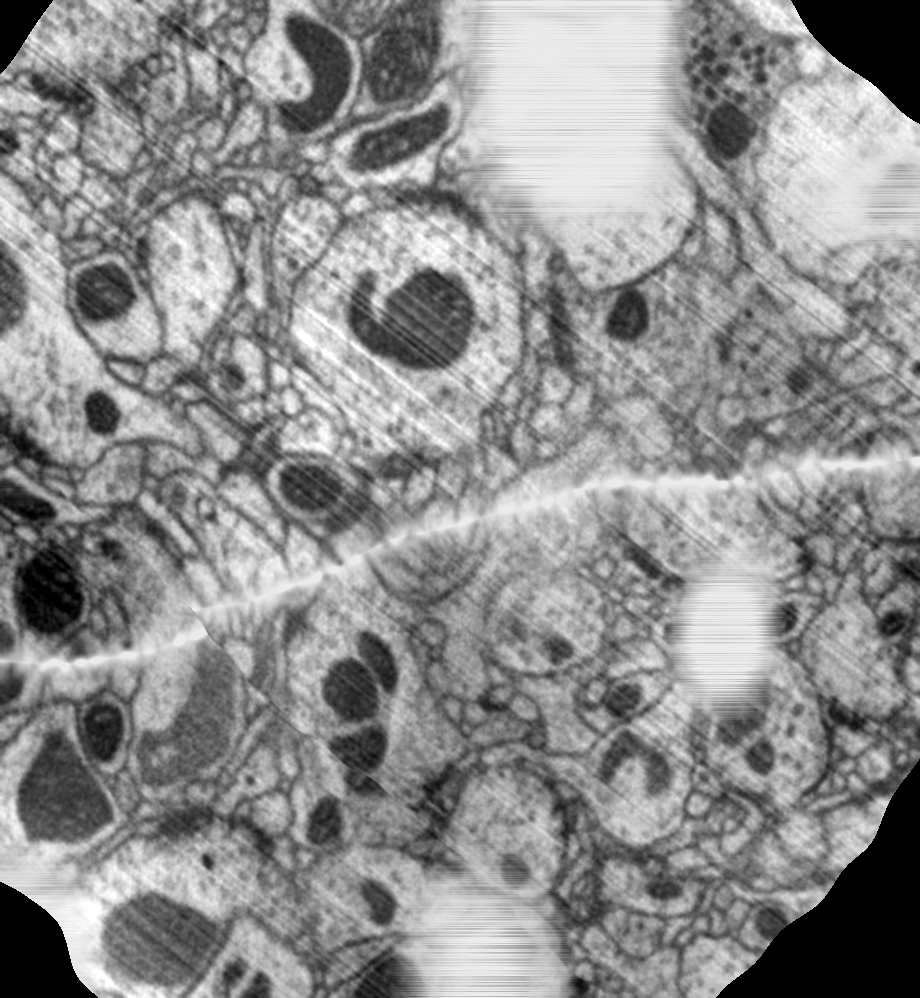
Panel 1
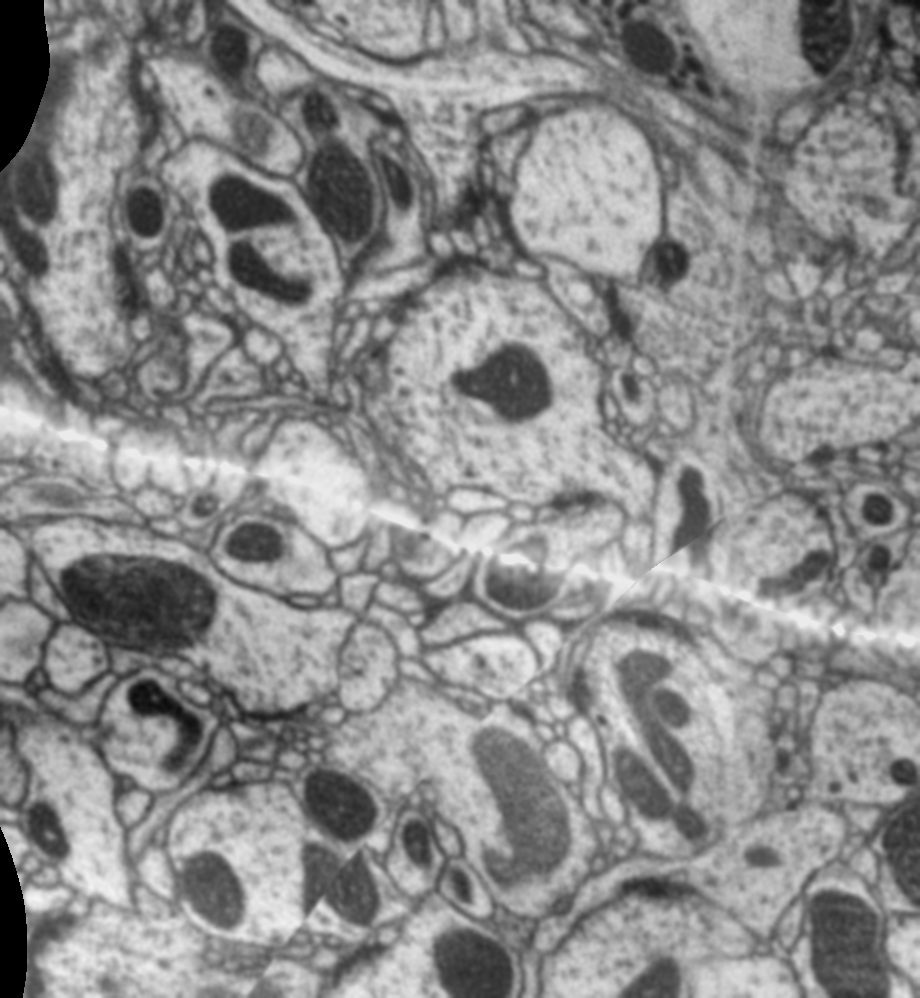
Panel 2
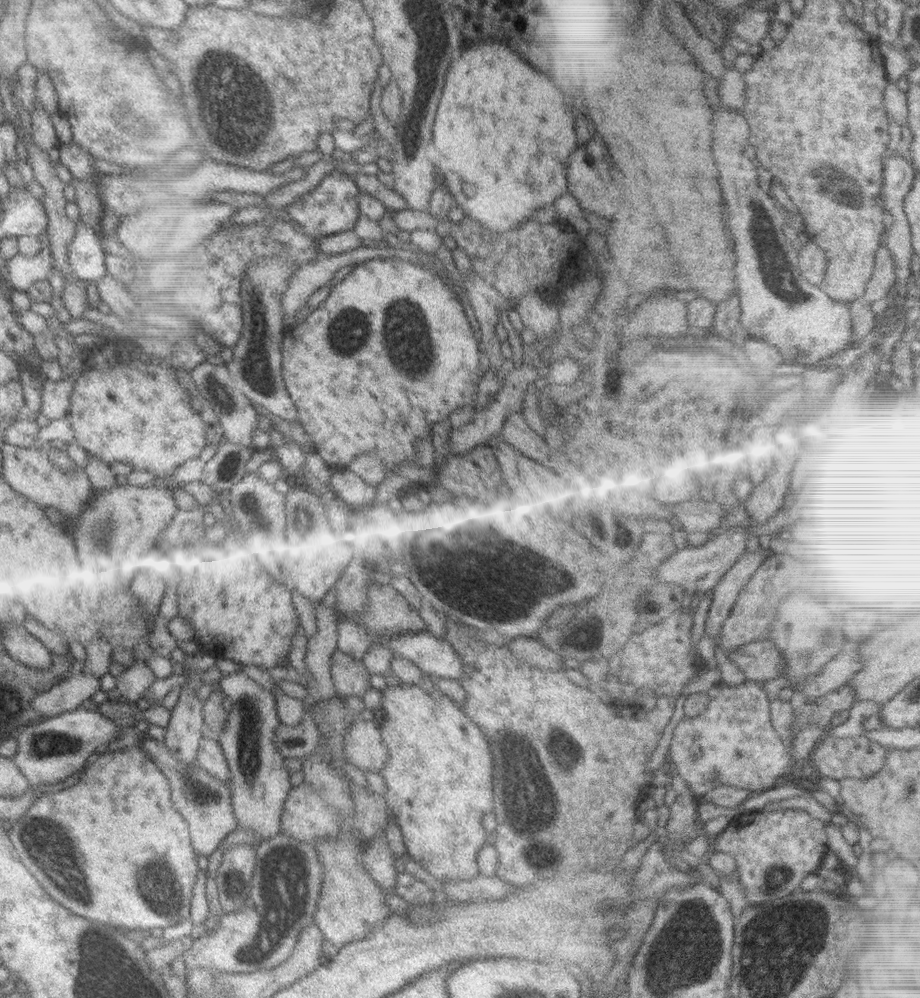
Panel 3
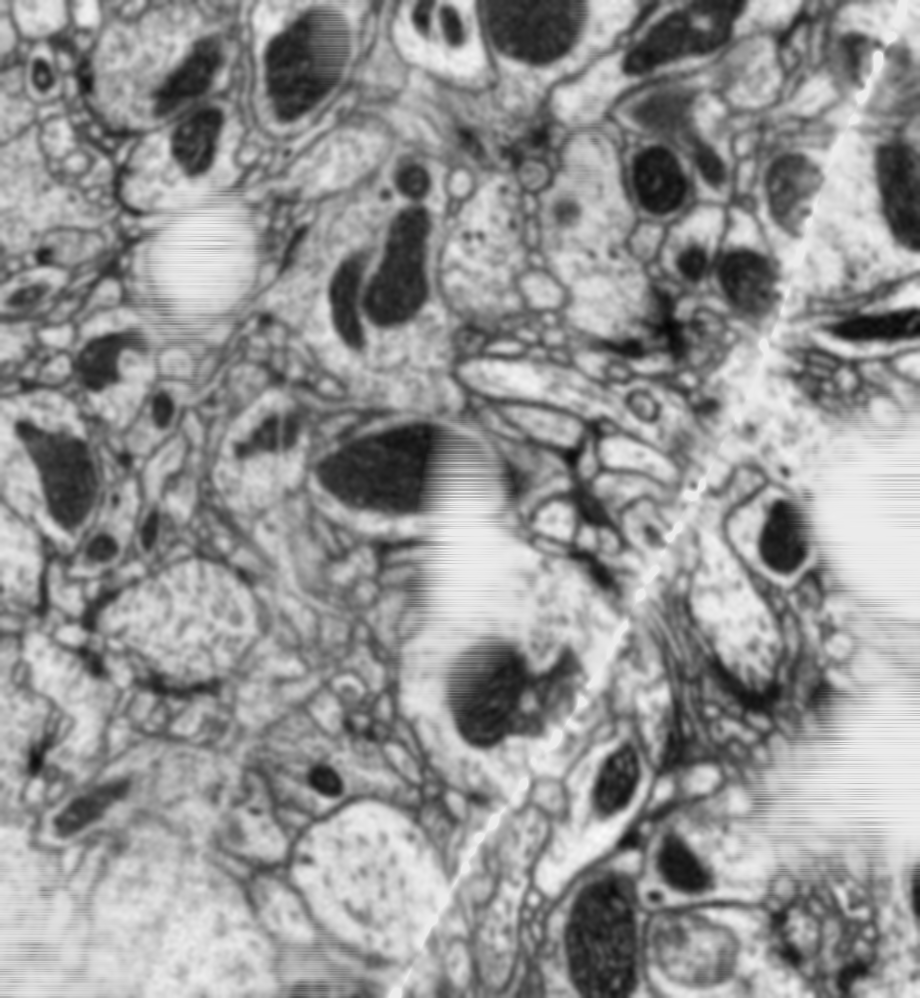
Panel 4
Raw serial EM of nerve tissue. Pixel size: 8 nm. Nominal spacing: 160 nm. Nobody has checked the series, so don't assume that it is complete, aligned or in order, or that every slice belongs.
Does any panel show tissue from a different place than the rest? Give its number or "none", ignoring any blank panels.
none

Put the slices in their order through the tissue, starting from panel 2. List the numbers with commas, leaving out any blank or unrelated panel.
2, 1, 4, 3

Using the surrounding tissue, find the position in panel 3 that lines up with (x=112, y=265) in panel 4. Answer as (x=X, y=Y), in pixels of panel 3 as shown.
(x=822, y=749)

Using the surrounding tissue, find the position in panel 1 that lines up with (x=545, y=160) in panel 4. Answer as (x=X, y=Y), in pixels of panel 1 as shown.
(x=190, y=797)

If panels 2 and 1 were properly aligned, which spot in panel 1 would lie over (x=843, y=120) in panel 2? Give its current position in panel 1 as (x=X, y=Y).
(x=857, y=286)

